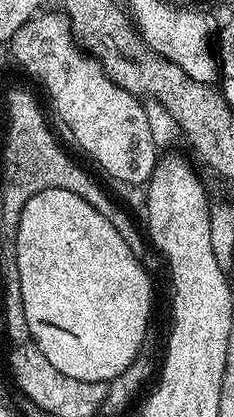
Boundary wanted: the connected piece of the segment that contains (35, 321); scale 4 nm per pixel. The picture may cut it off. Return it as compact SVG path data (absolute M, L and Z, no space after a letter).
M61 189L38 191L38 195L30 198L26 207L22 207L18 219L16 262L18 263L18 283L22 291L22 307L26 311L26 323L32 341L38 347L38 351L42 351L42 355L46 355L46 359L50 359L50 363L58 367L58 371L62 371L62 375L70 375L70 379L109 382L118 375L122 375L122 371L130 367L132 360L141 356L143 349L140 348L144 345L144 336L148 333L148 320L152 317L152 281L144 270L145 262L136 257L134 251L130 251L130 247L126 247L126 239L122 239L122 235L114 231L114 223L110 223L106 215L98 215L98 211L94 211L94 207L86 203L86 199L74 195L74 191Z

